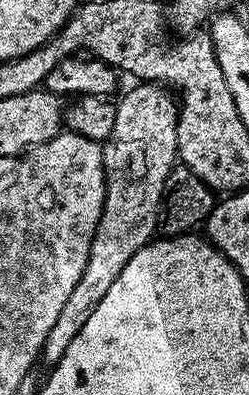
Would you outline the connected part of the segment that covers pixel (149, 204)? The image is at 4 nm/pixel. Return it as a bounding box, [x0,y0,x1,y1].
[41,82,179,368]

